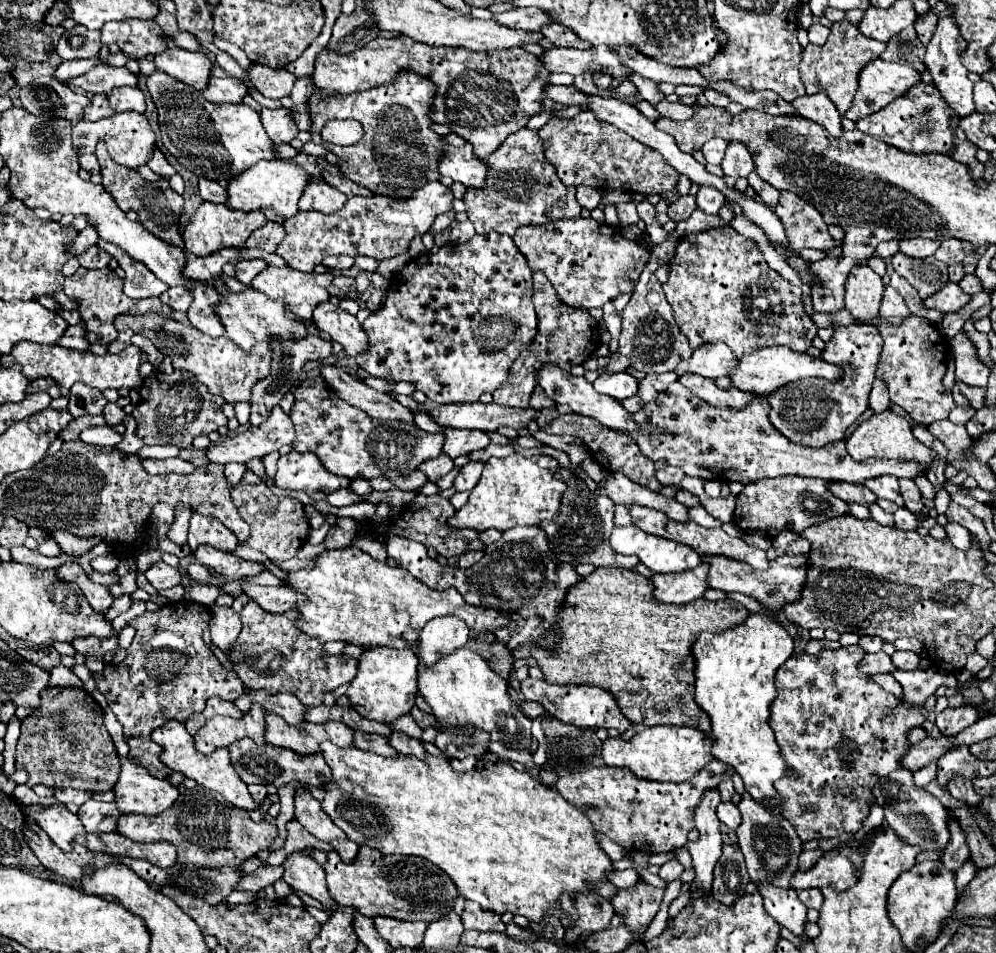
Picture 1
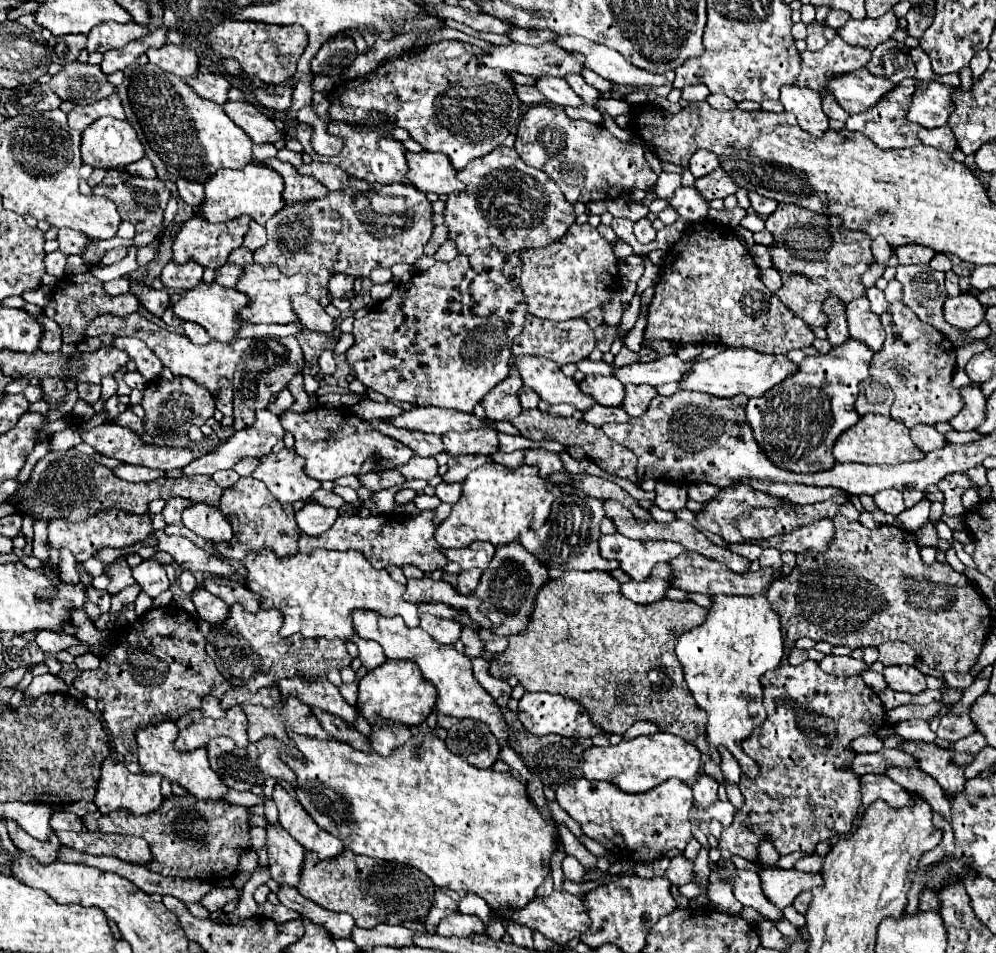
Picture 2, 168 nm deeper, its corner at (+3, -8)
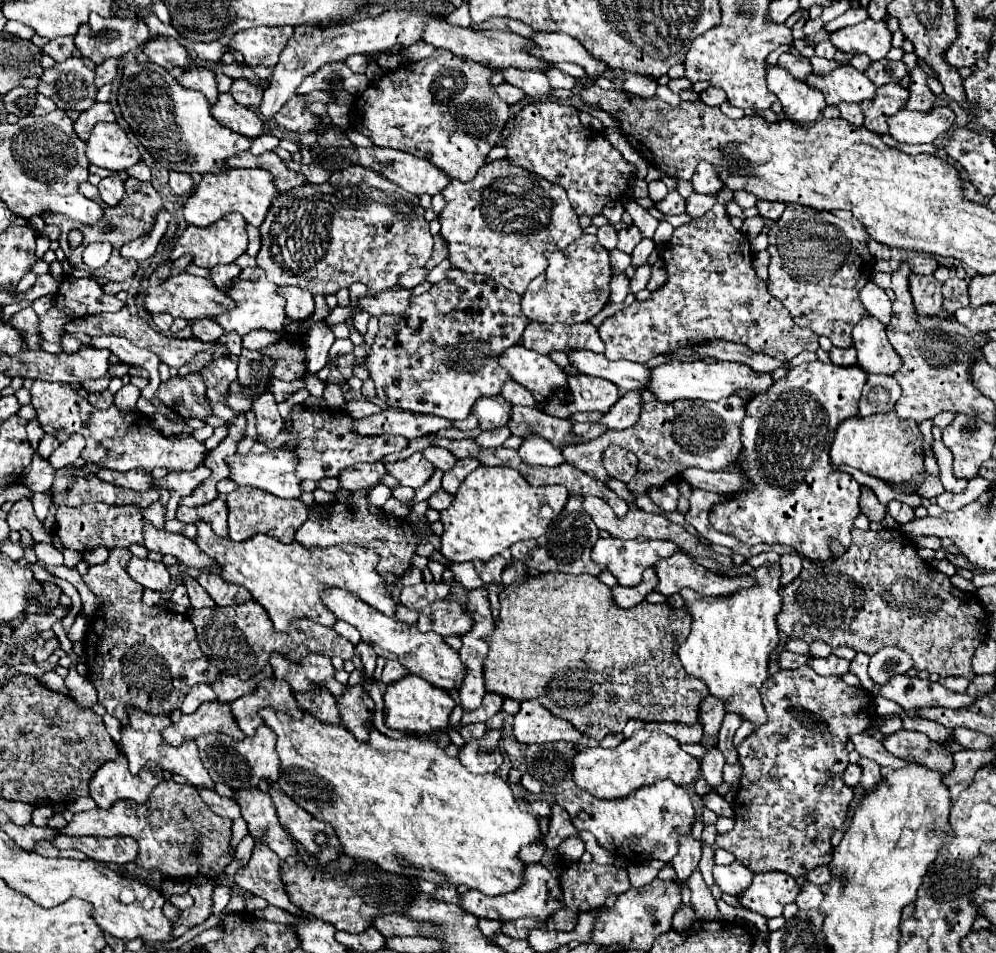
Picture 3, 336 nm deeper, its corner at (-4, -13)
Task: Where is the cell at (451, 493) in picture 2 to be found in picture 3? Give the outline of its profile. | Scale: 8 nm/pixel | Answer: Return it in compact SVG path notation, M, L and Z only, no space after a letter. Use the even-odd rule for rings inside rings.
M437 491L437 493L433 493L429 499L427 499L427 505L429 505L429 509L437 509L437 511L443 511L445 507L449 507L449 503L453 501L453 495L449 495L449 493L445 493L445 491Z

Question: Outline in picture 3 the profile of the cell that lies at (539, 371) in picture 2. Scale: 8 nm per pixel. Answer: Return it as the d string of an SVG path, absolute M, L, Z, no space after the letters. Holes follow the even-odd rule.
M513 345L499 355L501 367L525 389L531 393L551 395L553 387L567 383L567 375L559 365L555 365L549 357L539 355L537 351L529 351L523 345Z

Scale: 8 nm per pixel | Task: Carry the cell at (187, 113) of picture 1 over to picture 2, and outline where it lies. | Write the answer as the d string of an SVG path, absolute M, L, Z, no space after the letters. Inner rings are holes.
M148 62L146 66L134 68L128 90L130 90L130 104L136 110L136 116L142 124L150 148L160 156L160 160L166 164L166 170L174 178L186 178L204 184L220 168L242 168L254 160L252 156L254 142L250 140L250 136L228 118L222 106L198 98L198 94L194 94L194 90L190 90L190 86L182 78L166 74L164 70L158 70L158 66Z

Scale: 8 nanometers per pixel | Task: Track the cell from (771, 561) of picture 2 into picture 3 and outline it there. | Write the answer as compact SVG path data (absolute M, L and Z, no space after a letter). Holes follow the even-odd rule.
M767 563L747 575L755 579L755 585L747 591L735 591L727 597L707 597L707 595L699 595L691 589L679 591L679 595L685 601L685 611L689 613L691 621L693 621L691 633L679 649L679 659L691 677L703 679L709 687L709 693L719 697L725 703L725 711L737 711L737 715L741 715L741 719L747 719L747 721L755 723L755 727L759 727L765 723L765 709L761 703L759 689L765 683L765 679L769 677L767 661L769 661L771 651L779 643L779 629L775 623L775 615L781 611L781 601L779 601L779 593L777 593L781 567L779 567L779 563Z

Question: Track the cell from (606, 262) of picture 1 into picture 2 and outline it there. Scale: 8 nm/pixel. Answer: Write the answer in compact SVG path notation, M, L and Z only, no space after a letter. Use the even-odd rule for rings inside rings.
M572 224L566 236L562 236L558 242L538 250L524 250L520 260L520 286L526 294L528 312L538 318L552 322L580 318L588 310L606 304L618 288L616 274L620 262L612 250L612 244L604 240L590 224Z

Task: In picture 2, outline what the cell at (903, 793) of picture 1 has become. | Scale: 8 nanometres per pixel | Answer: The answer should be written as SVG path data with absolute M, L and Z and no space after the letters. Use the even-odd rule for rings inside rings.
M884 774L862 776L862 804L870 806L874 800L884 800L890 808L912 806L914 796Z

